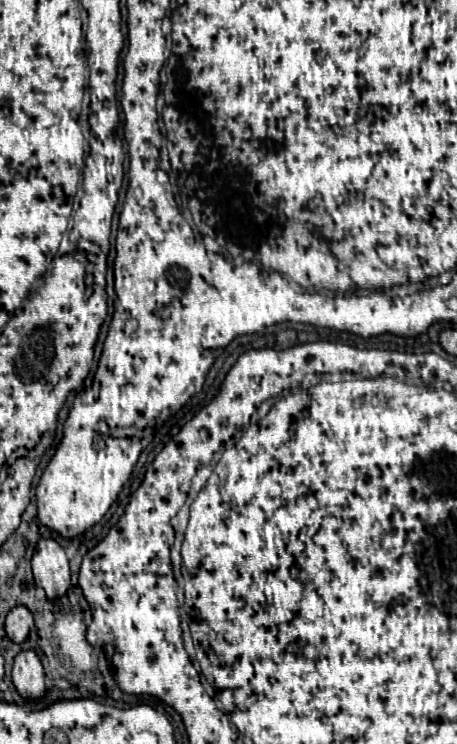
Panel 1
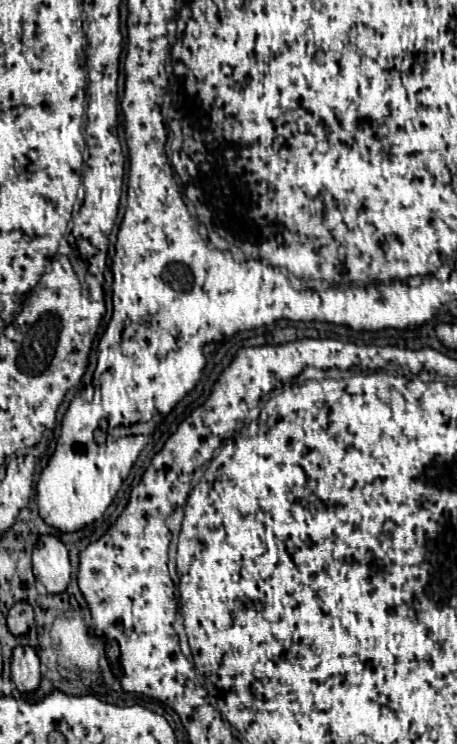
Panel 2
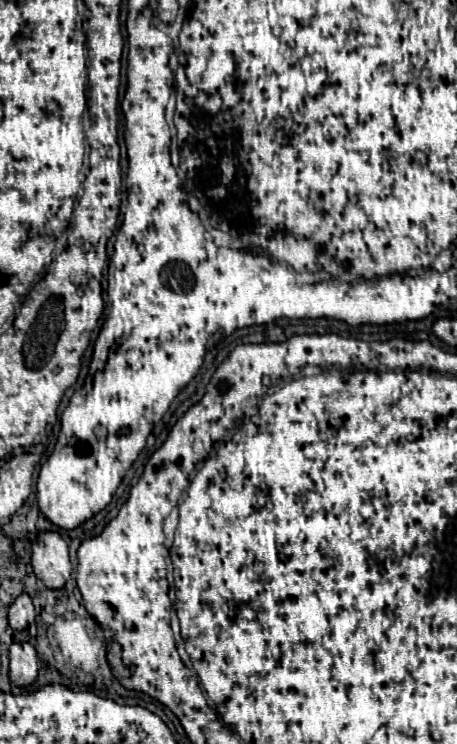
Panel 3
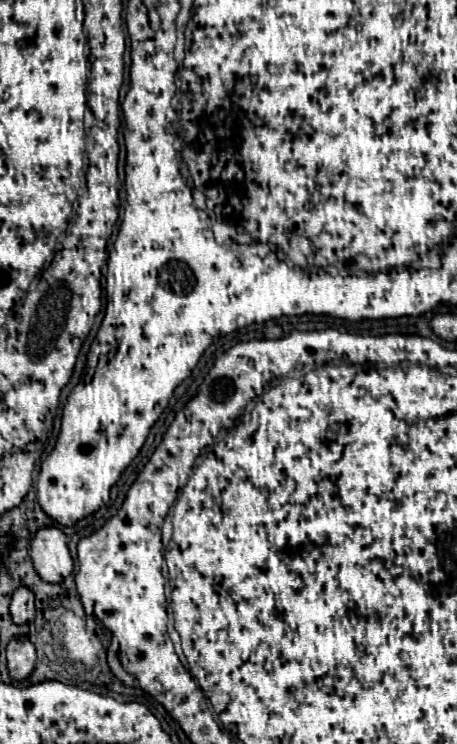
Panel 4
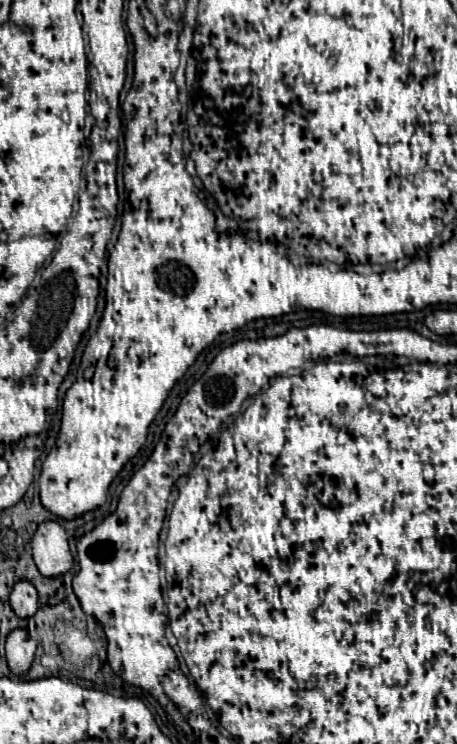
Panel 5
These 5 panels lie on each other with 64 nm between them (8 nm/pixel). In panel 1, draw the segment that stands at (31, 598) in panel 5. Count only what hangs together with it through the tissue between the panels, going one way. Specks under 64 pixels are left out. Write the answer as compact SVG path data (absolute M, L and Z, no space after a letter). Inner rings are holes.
M24 606L12 608L12 612L8 612L6 616L6 636L16 644L22 644L28 638L32 626L34 626L32 614Z

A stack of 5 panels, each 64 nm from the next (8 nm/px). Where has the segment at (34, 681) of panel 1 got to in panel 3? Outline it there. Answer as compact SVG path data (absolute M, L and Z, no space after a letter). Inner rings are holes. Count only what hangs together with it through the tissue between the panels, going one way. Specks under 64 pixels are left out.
M12 644L10 648L10 680L26 688L38 678L38 656L32 644Z

